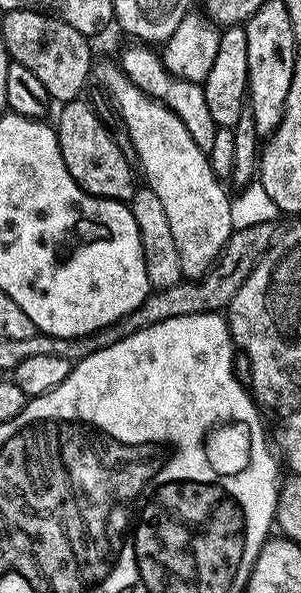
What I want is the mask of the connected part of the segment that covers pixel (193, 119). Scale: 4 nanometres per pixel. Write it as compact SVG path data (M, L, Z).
M146 43L130 44L134 45L128 46L123 51L122 61L120 60L120 68L128 80L136 87L140 87L140 91L144 91L144 95L148 95L153 101L159 101L161 105L168 107L168 111L175 113L180 119L180 123L184 123L184 127L188 127L188 135L192 135L192 139L196 139L196 147L210 150L212 142L216 140L216 131L219 126L214 124L212 111L208 111L208 99L204 99L202 85L196 81L180 79L169 73L164 67L157 48Z

